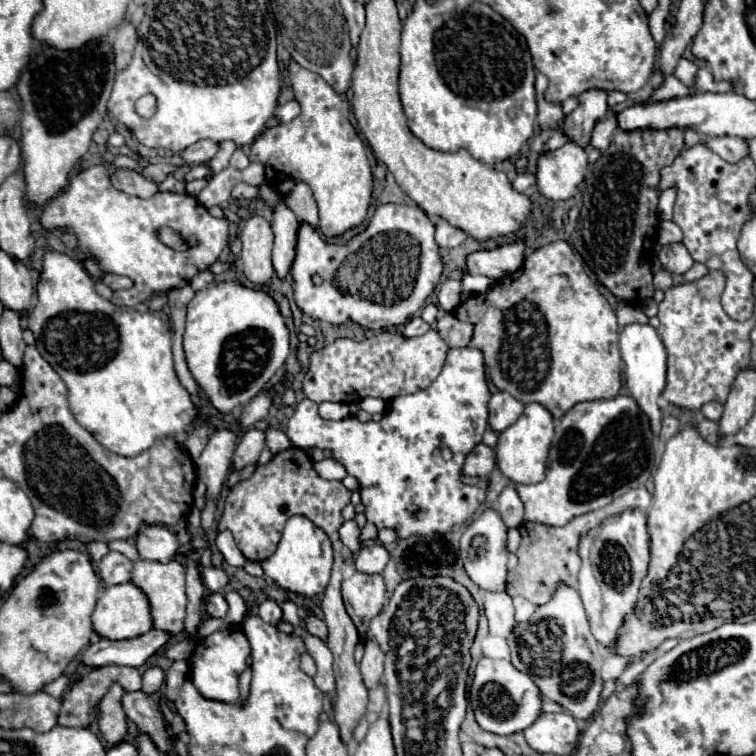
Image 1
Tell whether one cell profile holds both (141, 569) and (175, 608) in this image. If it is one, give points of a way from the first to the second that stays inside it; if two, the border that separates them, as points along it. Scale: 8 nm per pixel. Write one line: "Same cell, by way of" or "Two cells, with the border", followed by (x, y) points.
Same cell, by way of (144, 584)

